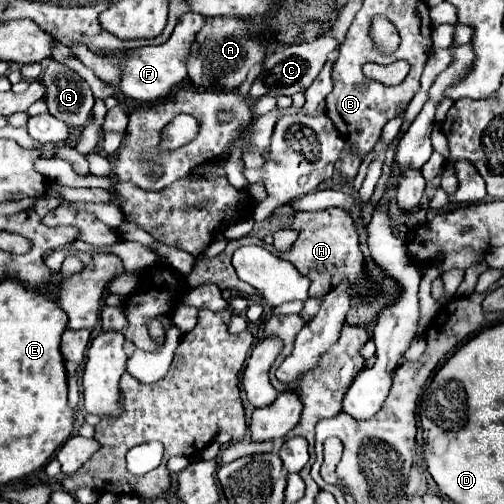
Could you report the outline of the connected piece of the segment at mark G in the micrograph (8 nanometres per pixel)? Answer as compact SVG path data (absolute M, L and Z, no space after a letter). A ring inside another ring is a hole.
M48 61L42 77L48 111L70 127L82 127L92 111L94 97L88 83L58 61Z

